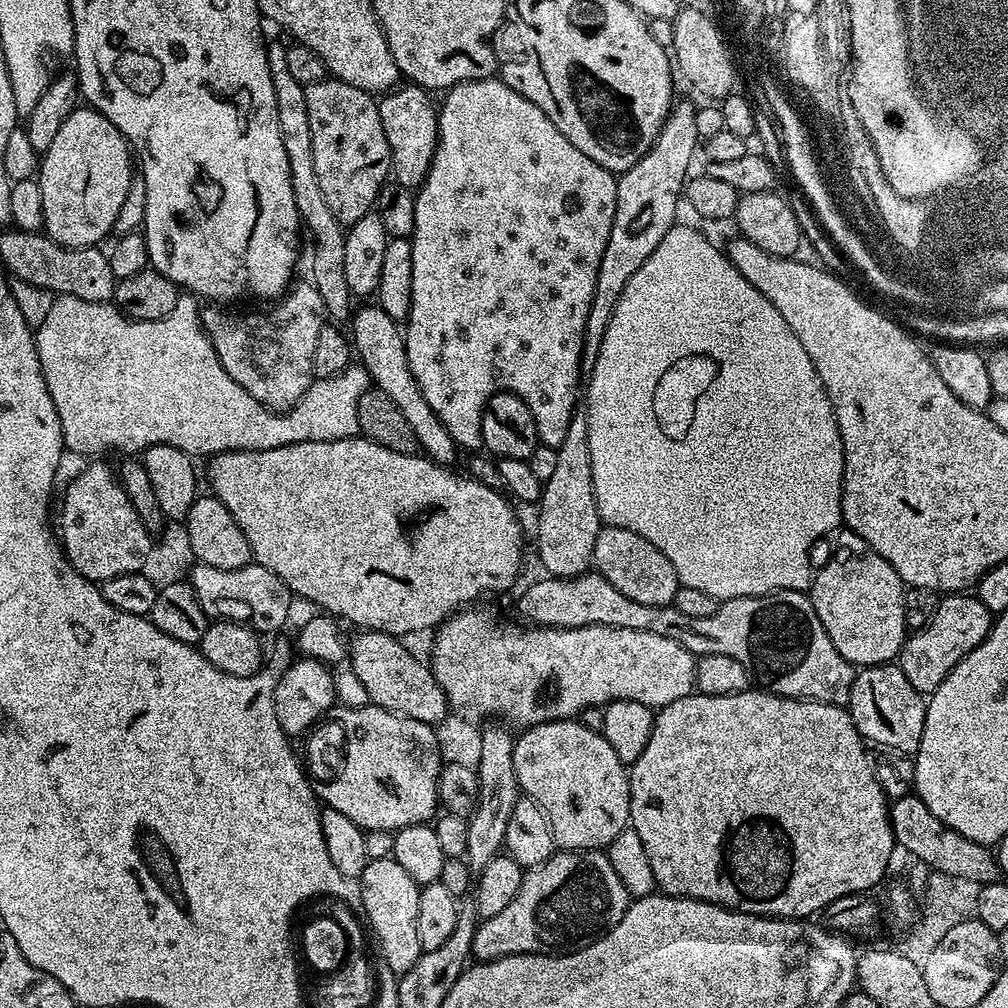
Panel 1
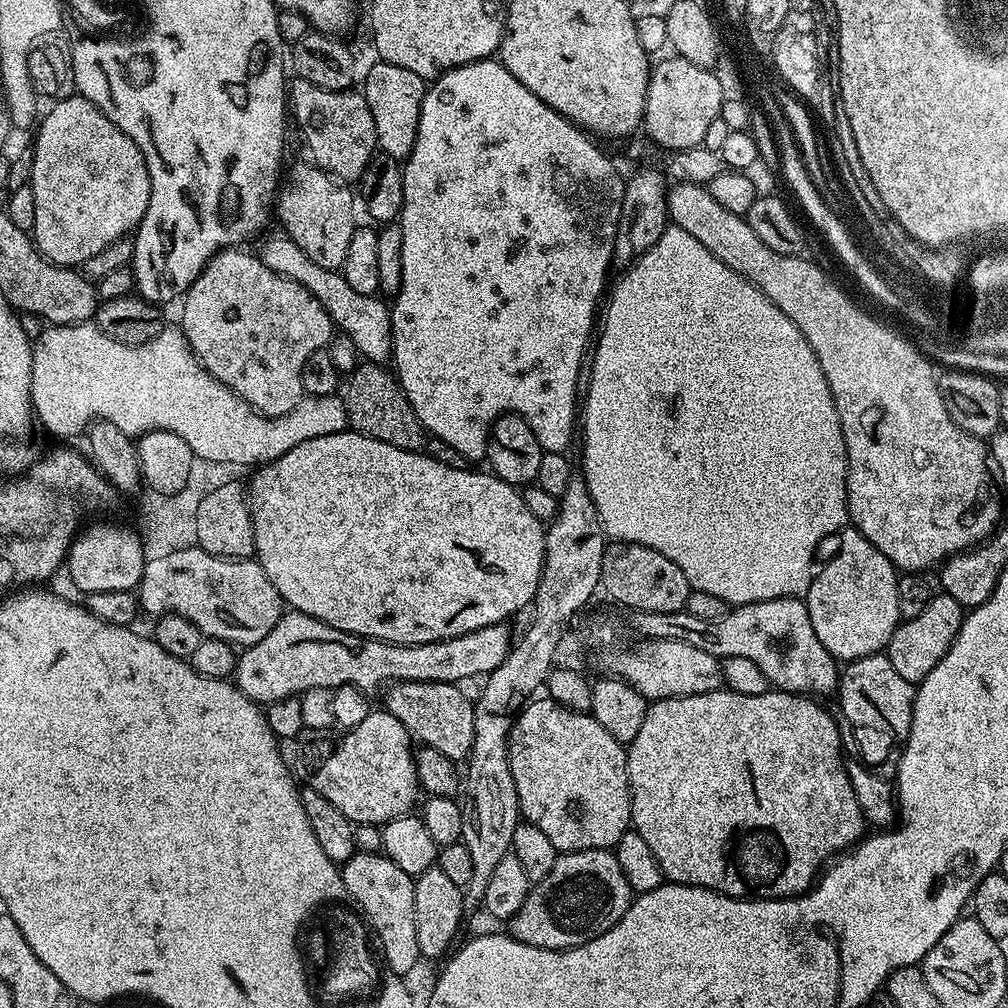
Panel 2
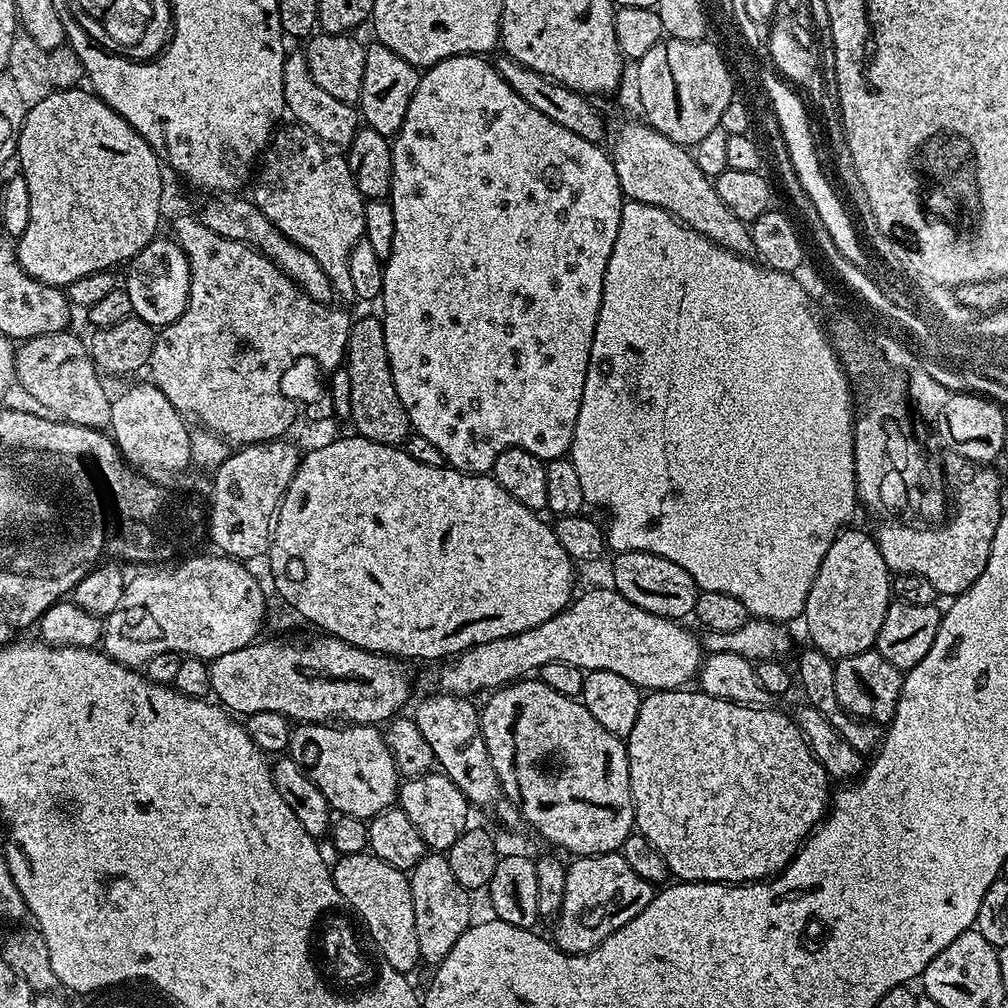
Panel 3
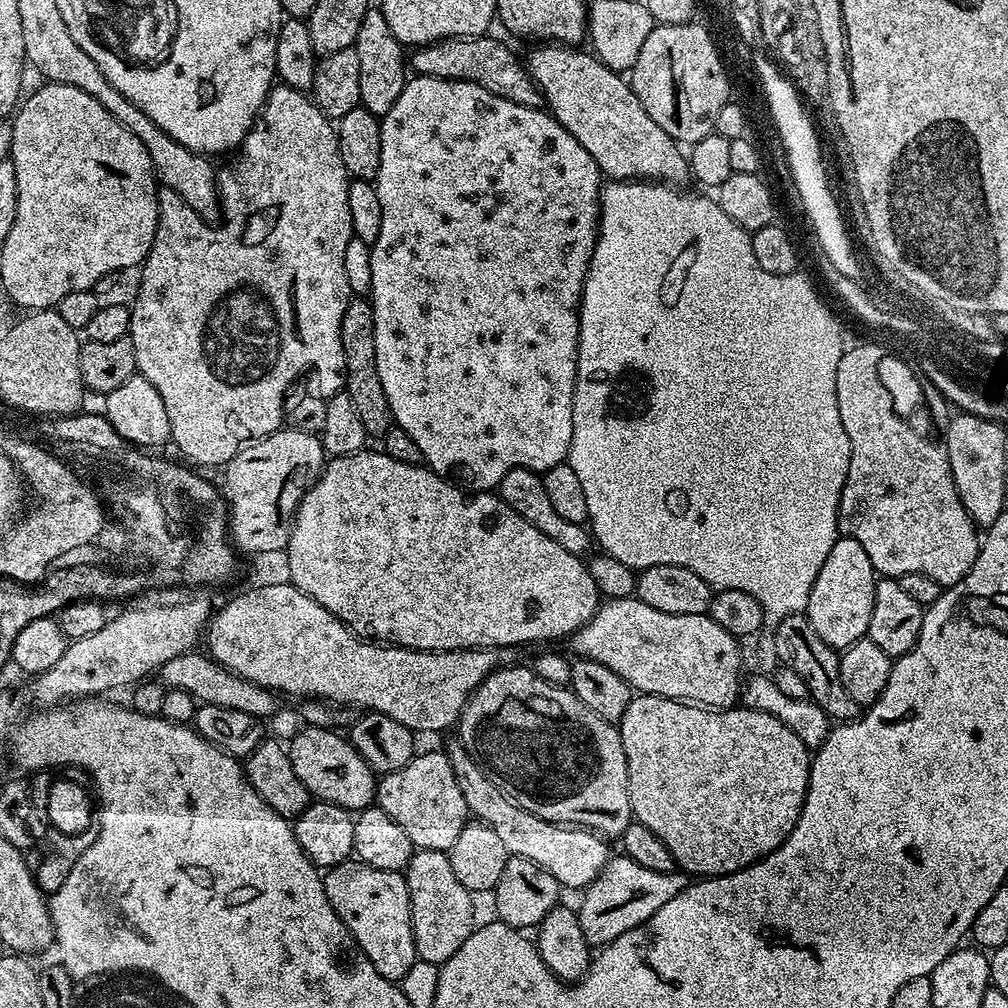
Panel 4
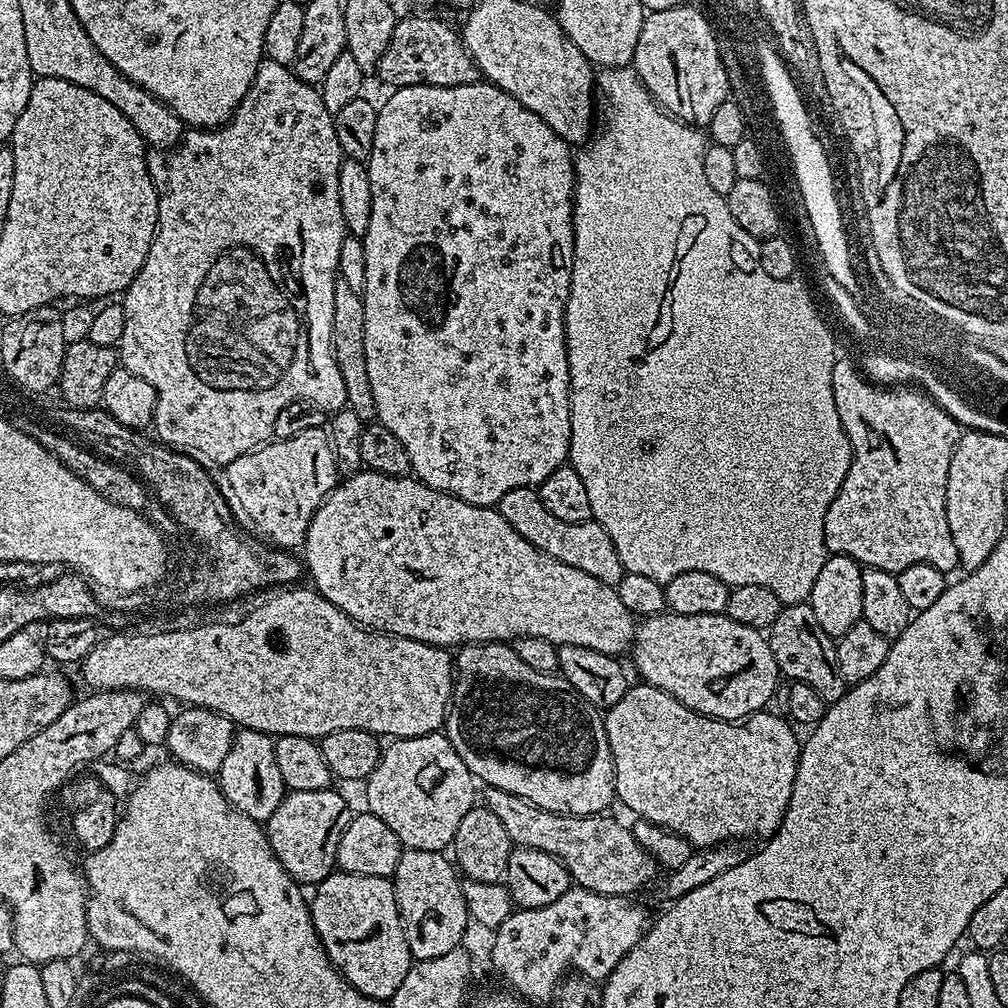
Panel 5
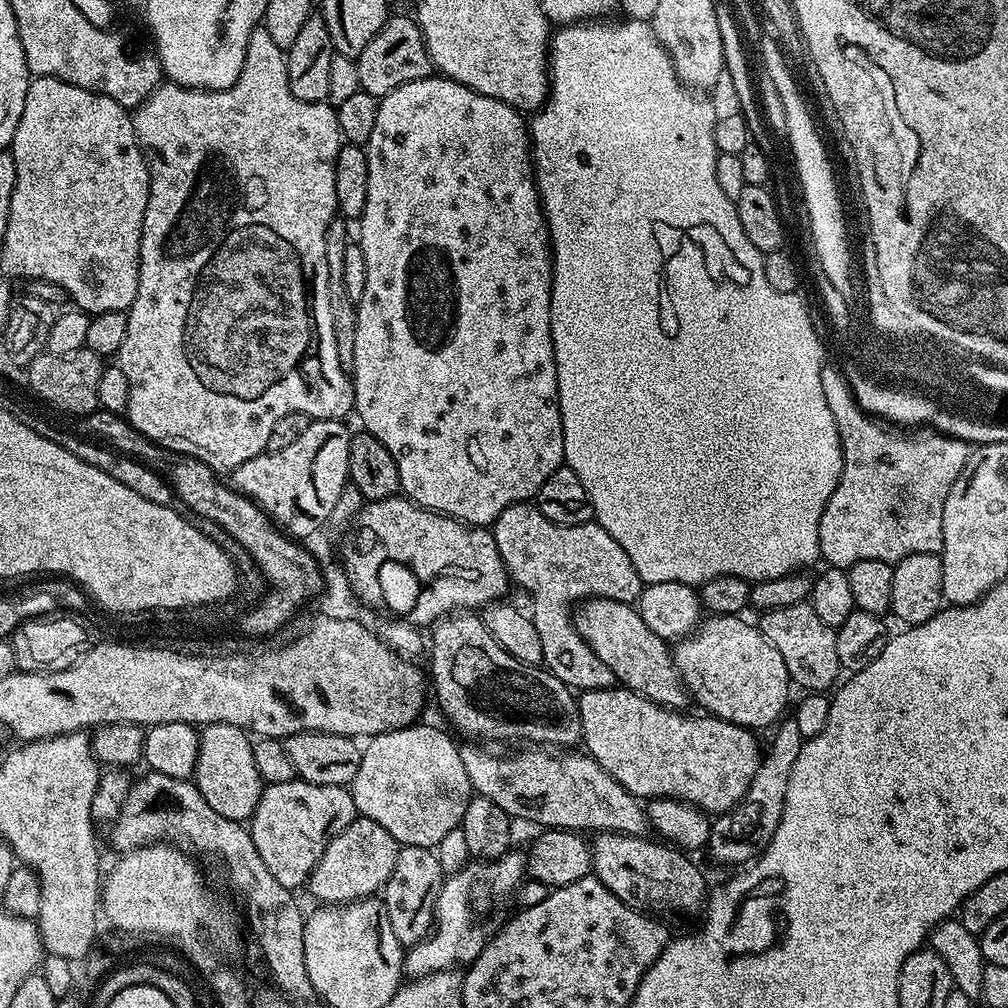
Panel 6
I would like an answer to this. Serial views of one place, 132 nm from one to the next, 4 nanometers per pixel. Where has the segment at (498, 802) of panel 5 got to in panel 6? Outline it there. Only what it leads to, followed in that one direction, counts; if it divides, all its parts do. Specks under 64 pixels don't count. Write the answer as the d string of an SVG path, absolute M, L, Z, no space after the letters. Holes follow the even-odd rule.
M598 832L591 837L592 872L596 879L606 886L623 904L628 904L637 910L643 910L648 914L660 914L667 908L680 908L684 902L693 902L700 907L708 896L708 885L701 870L691 861L687 853L675 849L659 839L648 840L644 836L627 836L621 832Z

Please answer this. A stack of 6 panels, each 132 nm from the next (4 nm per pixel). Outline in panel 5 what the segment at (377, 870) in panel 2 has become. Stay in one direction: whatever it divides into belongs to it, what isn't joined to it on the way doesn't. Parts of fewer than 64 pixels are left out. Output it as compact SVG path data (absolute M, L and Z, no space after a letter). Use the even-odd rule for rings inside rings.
M339 870L331 872L321 884L315 885L313 896L310 896L310 907L312 909L312 921L314 922L314 930L318 934L318 938L322 942L322 946L326 950L326 954L330 958L330 962L339 970L344 981L350 986L354 986L354 990L358 990L362 994L366 994L375 1000L385 1002L391 1001L394 990L398 990L398 986L402 986L402 978L406 978L406 974L413 966L413 958L410 954L410 946L406 946L406 934L400 925L400 911L398 910L398 902L394 894L394 886L391 879L387 876L375 876L374 874L350 874L349 872L341 872Z

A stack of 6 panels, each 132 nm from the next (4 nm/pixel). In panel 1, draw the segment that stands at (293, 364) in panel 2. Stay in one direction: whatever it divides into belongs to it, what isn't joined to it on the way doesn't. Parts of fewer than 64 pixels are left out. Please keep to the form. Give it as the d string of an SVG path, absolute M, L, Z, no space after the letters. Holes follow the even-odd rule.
M311 279L293 283L283 296L264 306L261 312L239 316L220 308L223 307L205 307L202 323L226 374L265 408L273 412L293 408L312 385L314 346L326 323L322 296Z

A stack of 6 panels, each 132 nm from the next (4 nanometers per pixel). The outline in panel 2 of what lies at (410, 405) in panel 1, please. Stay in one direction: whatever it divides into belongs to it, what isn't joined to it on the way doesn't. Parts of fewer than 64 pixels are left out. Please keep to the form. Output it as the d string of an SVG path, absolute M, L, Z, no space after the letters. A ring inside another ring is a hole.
M276 230L273 236L263 237L264 245L258 249L260 261L280 276L296 280L322 305L332 318L333 325L350 337L359 355L373 364L384 364L392 360L392 310L379 295L358 294L350 282L346 282L343 271L327 263L310 258L298 242L294 242L283 231Z

